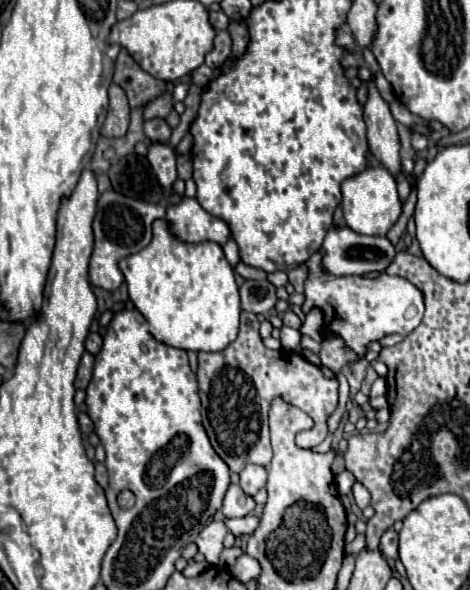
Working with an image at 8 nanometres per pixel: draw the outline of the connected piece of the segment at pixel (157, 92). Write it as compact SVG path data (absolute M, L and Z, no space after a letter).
M126 49L120 51L118 59L116 59L116 71L114 71L114 83L120 85L130 101L130 107L144 107L150 101L154 101L156 97L164 95L166 91L166 83L152 77L150 73L146 73L132 57Z

